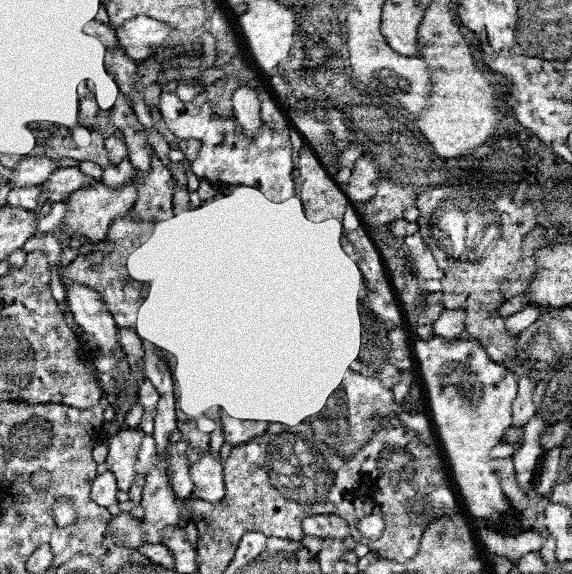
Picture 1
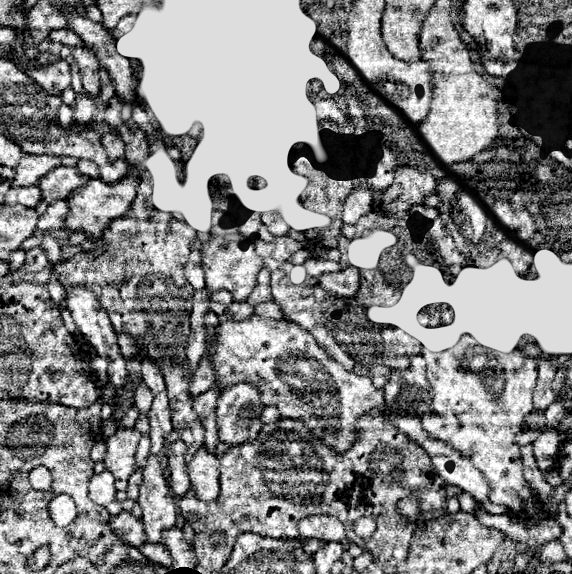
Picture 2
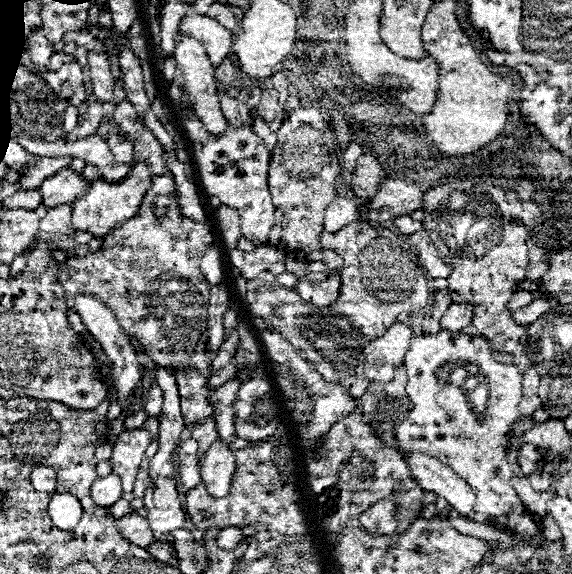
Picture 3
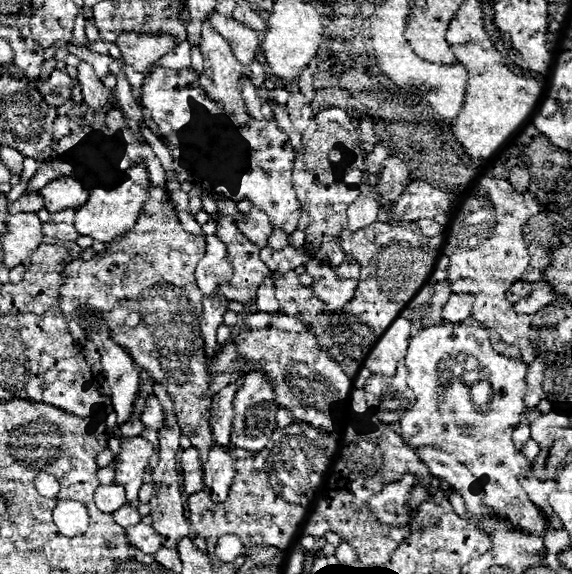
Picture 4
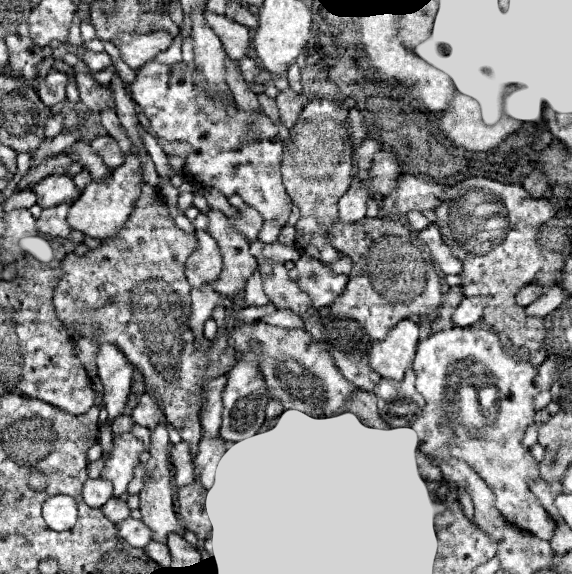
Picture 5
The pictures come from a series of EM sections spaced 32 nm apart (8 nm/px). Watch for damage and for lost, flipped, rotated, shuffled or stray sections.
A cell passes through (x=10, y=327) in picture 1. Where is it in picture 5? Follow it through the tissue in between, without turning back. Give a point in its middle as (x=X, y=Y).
(x=20, y=347)

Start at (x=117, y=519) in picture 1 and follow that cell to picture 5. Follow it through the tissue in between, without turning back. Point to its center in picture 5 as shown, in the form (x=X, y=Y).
(x=136, y=532)

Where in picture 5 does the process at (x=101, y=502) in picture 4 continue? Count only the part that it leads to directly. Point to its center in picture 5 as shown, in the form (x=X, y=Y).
(x=96, y=492)

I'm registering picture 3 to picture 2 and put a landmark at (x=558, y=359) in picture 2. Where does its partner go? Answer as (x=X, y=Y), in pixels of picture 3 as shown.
(x=541, y=370)

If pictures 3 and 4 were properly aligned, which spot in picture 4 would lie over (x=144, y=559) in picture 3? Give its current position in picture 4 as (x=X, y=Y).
(x=149, y=567)

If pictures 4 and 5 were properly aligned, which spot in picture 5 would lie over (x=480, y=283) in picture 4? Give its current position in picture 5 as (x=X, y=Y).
(x=491, y=288)

